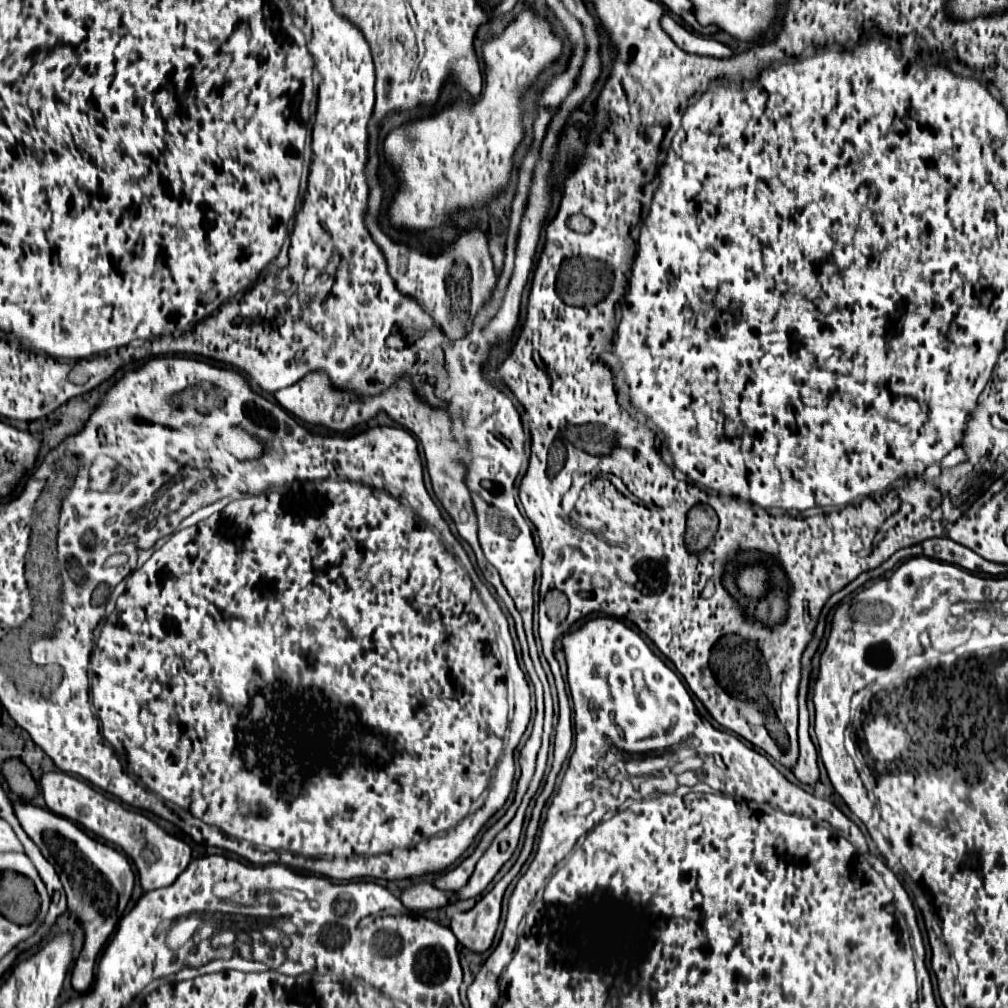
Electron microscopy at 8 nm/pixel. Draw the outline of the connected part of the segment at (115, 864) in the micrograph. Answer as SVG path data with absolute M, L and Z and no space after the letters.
M15 801L13 803L15 815L25 829L25 833L35 841L35 845L41 849L43 857L53 863L55 871L61 877L61 883L67 893L69 909L75 911L83 923L85 929L85 945L79 953L73 971L71 971L71 985L75 991L85 993L93 985L95 979L95 965L99 959L99 953L103 951L109 937L115 933L135 887L135 875L125 855L115 851L109 845L103 845L89 835L85 835L73 821L41 809L27 801Z

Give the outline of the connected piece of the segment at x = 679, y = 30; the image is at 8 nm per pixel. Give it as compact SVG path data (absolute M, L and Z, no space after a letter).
M669 15L661 17L661 27L663 31L675 41L677 47L681 47L687 53L695 53L695 55L709 55L709 57L729 57L731 49L725 47L723 43L711 39L711 37L701 37L697 33L689 33L683 25L679 25L677 21L673 21Z

